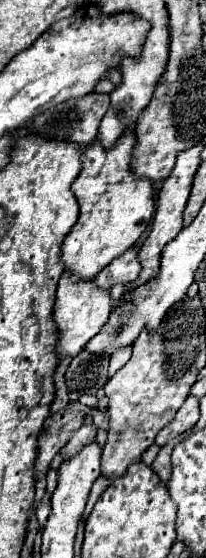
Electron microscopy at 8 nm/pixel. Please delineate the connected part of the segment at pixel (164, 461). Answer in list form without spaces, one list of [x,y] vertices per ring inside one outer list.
[[[184,432],[176,438],[176,440],[172,440],[172,442],[168,442],[166,446],[162,446],[162,450],[160,450],[160,454],[156,456],[156,460],[152,462],[152,470],[160,476],[160,480],[164,482],[164,484],[168,484],[170,482],[170,474],[172,474],[172,462],[170,462],[170,452],[172,452],[172,448],[180,442],[180,440],[184,440],[186,436],[188,436],[188,432]]]

